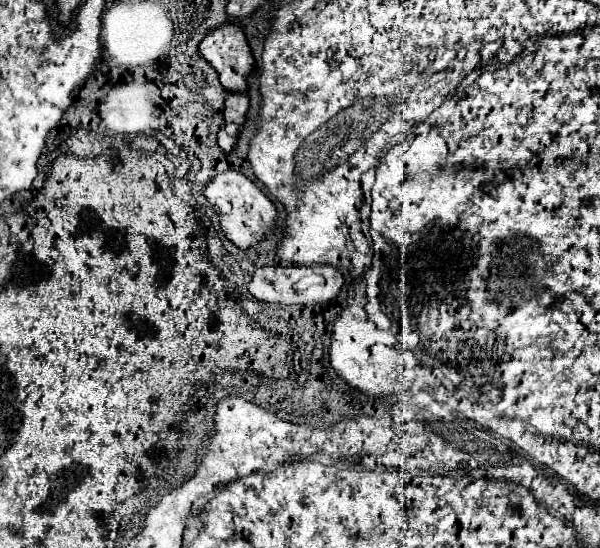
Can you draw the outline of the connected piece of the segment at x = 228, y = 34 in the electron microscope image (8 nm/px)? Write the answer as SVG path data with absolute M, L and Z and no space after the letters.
M223 24L219 30L205 36L199 50L219 72L225 90L233 94L247 92L247 78L255 70L255 60L239 26Z

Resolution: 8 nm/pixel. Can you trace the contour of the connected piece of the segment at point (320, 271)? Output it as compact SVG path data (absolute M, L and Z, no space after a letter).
M267 266L257 268L249 284L253 298L283 306L311 306L333 300L343 286L343 276L333 266Z

